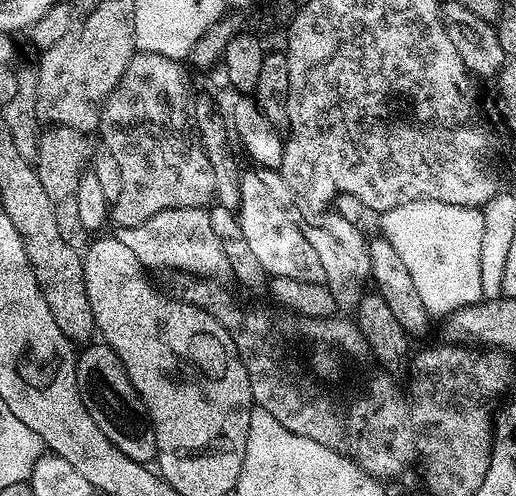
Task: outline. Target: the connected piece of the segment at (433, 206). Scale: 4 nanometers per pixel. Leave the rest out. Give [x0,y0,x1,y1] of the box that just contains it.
[379,201,486,315]

